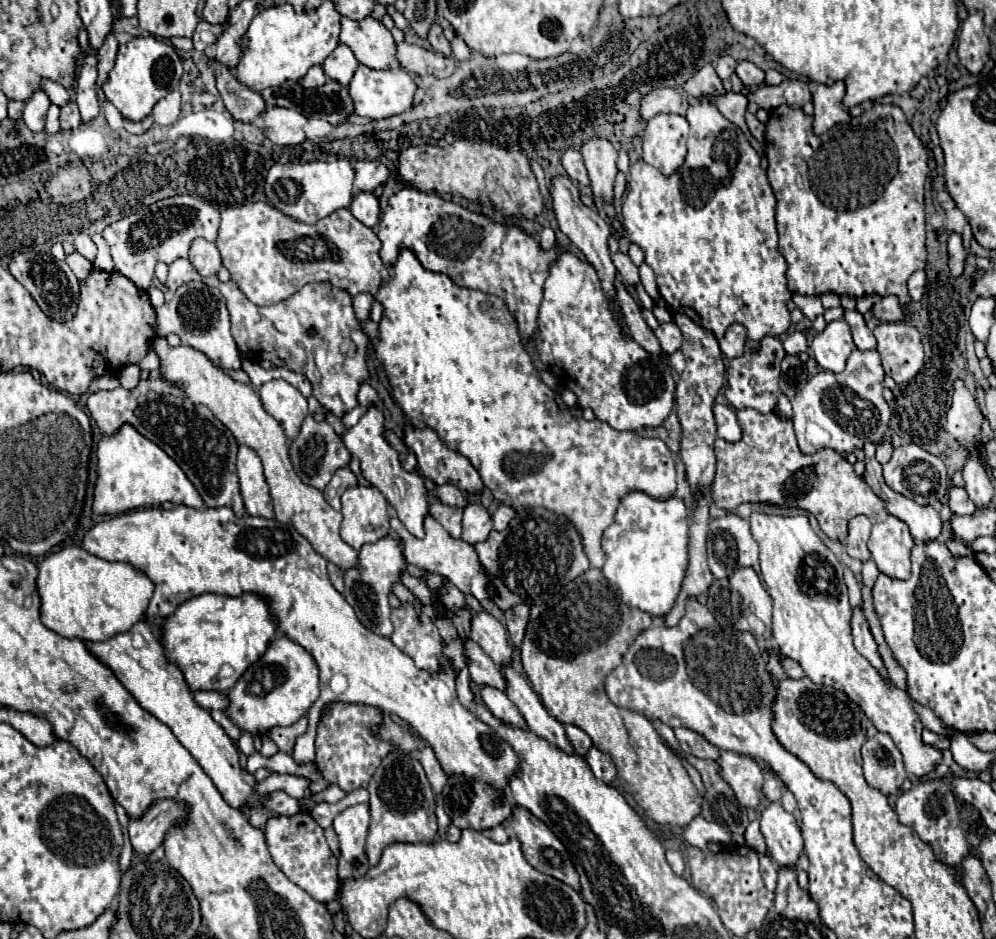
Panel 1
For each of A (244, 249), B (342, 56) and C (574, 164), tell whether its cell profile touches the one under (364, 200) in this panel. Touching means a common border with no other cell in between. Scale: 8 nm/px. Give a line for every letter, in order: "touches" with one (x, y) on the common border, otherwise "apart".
A: touches (358, 219)
B: apart
C: apart

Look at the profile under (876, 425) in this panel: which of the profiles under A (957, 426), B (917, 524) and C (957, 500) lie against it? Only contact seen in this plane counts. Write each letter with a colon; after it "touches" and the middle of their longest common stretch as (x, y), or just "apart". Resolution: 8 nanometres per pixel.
A: apart
B: touches (869, 444)
C: apart

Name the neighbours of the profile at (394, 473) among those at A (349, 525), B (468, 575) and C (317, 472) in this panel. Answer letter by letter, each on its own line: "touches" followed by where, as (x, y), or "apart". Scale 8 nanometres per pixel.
A: touches (382, 493)
B: touches (412, 533)
C: touches (346, 447)

